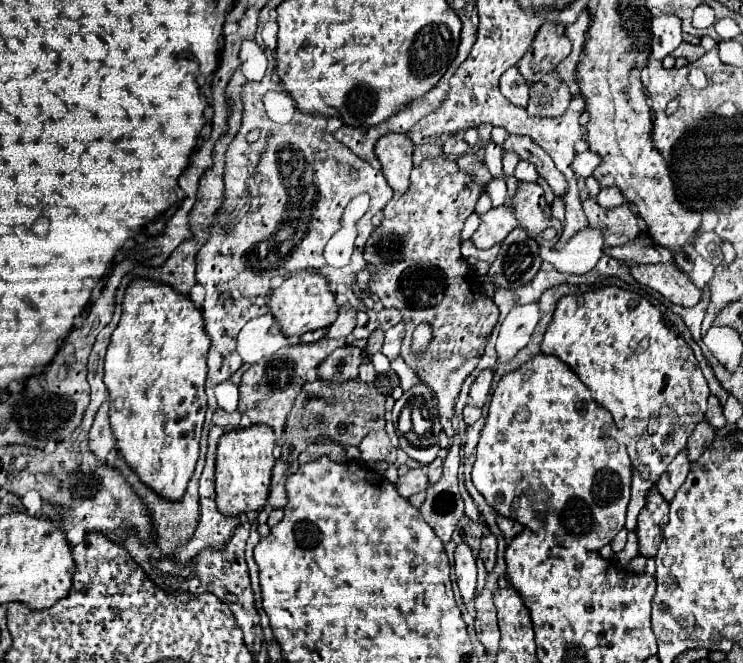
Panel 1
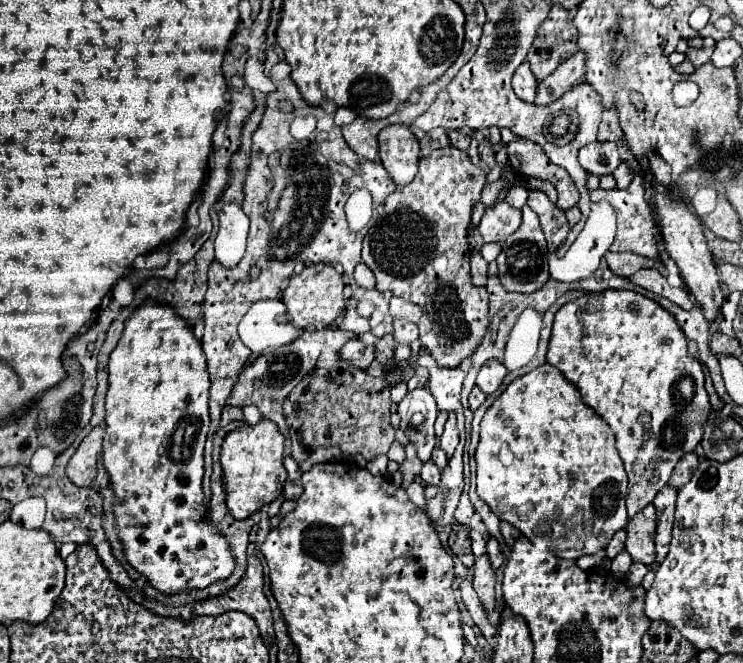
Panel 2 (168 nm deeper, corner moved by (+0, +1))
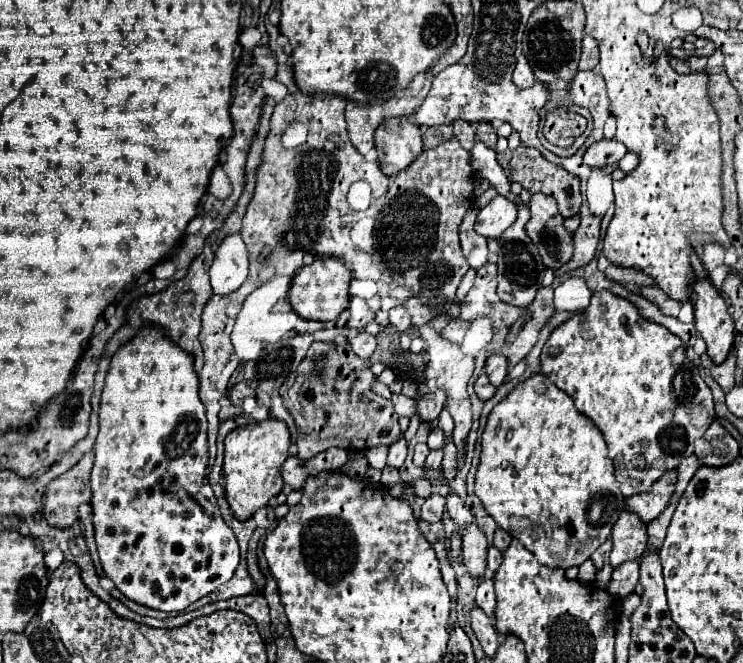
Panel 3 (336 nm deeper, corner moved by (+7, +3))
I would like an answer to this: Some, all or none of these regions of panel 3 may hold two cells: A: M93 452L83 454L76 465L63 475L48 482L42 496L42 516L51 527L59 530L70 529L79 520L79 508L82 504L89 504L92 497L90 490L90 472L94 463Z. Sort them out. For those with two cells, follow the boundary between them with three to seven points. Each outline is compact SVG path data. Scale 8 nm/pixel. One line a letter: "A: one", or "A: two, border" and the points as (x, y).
A: one

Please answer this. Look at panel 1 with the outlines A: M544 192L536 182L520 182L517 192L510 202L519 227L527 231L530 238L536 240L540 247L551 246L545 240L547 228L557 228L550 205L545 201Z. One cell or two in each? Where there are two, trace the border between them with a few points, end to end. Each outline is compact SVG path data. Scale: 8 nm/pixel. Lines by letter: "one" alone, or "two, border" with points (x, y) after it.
A: one

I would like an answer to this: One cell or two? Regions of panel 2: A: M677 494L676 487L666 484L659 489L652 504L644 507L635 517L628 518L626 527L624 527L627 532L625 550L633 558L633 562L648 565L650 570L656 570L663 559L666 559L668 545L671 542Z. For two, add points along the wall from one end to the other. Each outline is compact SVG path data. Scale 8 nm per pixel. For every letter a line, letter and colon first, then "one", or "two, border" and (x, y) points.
A: two, border (652, 503), (655, 510), (655, 560), (649, 565)

